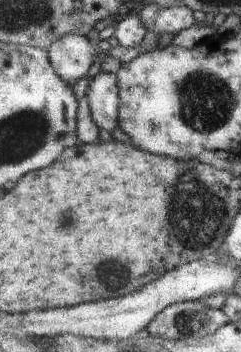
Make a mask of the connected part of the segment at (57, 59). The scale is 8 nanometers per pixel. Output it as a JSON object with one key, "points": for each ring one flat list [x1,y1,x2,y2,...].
{"points":[[68,34,58,38,47,49,48,57,65,82,74,85,82,77,88,78,88,69,95,59,96,52,106,55,98,47,88,42,85,36]]}

